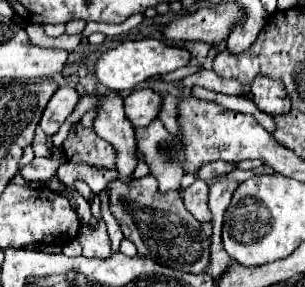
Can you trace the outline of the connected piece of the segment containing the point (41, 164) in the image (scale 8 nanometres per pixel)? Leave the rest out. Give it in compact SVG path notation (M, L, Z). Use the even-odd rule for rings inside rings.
M52 148L52 158L34 158L28 166L20 168L26 182L46 182L58 170L58 148Z

